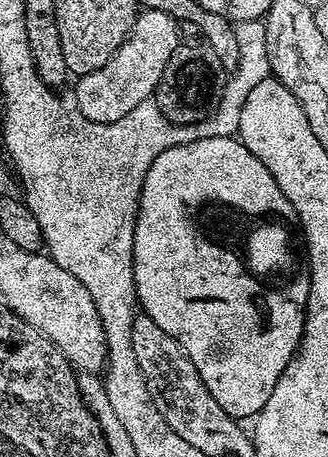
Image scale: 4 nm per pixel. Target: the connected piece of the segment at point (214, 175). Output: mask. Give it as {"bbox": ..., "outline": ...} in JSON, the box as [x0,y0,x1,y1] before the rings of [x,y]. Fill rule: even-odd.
{"bbox":[133,133,311,421],"outline":[[[216,133],[192,143],[177,143],[174,147],[165,149],[165,153],[161,153],[161,157],[157,157],[153,165],[149,165],[149,173],[145,173],[139,198],[139,216],[135,219],[133,261],[135,262],[135,293],[142,314],[153,317],[153,321],[157,321],[157,325],[161,325],[161,329],[165,329],[165,333],[169,333],[169,337],[173,337],[173,341],[181,345],[189,361],[193,361],[205,389],[213,393],[213,401],[217,401],[217,405],[221,405],[225,413],[229,413],[234,419],[240,421],[247,421],[258,415],[265,401],[269,401],[269,393],[273,393],[273,385],[277,385],[281,373],[299,350],[299,342],[303,340],[303,318],[307,315],[307,298],[311,288],[311,261],[307,257],[307,239],[303,236],[303,227],[299,223],[293,205],[289,205],[289,197],[285,197],[281,189],[277,189],[277,181],[273,181],[273,173],[269,173],[269,169],[265,169],[265,165],[261,165],[261,161],[257,161],[257,157],[253,157],[253,153],[249,153],[249,149],[245,149],[245,145],[240,143],[238,138],[231,136],[230,139],[227,133]],[[195,207],[244,207],[247,210],[247,219],[238,219],[227,211],[221,212],[215,219],[215,227],[219,231],[228,231],[231,234],[227,239],[228,247],[222,243],[222,233],[215,231],[211,235],[212,243],[207,243],[195,251]],[[195,263],[203,267],[204,272],[199,271],[195,275]],[[195,283],[203,290],[199,295],[199,311],[203,315],[208,315],[215,323],[195,323]]]}

